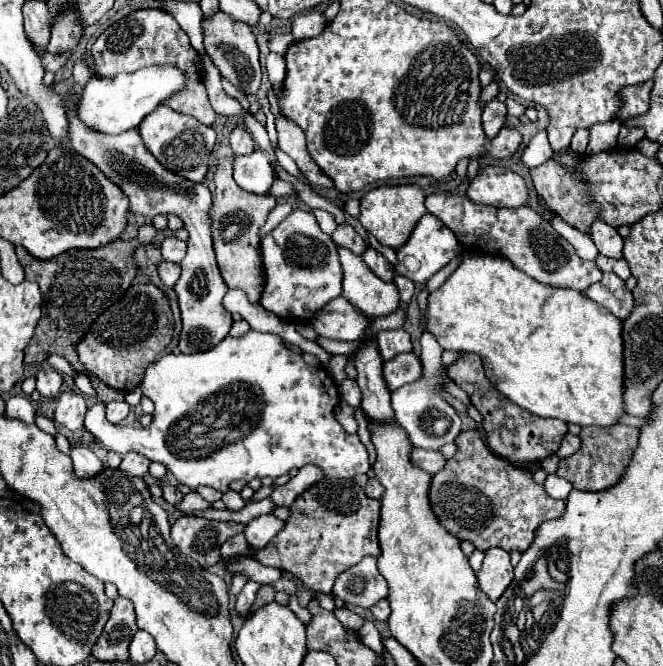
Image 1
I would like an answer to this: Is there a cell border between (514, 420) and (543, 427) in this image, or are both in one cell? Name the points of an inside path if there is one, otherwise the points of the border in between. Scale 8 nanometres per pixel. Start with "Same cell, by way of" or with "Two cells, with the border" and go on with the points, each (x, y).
Same cell, by way of (529, 424)

